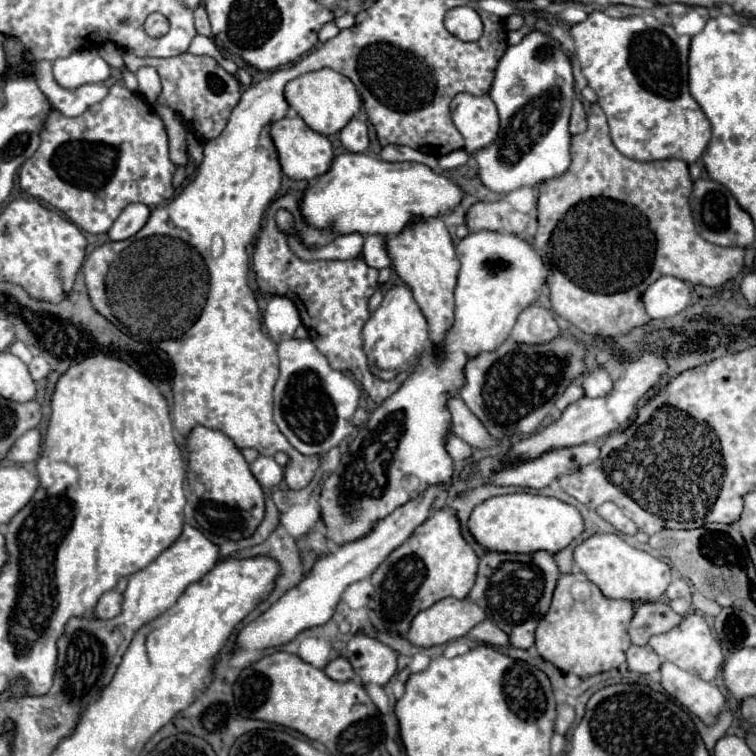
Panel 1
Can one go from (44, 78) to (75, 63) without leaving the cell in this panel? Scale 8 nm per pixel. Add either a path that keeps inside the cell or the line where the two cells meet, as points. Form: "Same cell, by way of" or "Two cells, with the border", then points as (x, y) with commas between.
Two cells, with the border (52, 62), (53, 77), (55, 78), (55, 81), (61, 87), (63, 87), (63, 89), (75, 90), (81, 87), (81, 85), (107, 83)

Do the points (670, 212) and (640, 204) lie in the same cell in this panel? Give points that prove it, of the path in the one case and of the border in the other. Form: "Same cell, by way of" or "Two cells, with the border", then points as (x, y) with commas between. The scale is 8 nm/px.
Same cell, by way of (670, 211), (652, 212)

